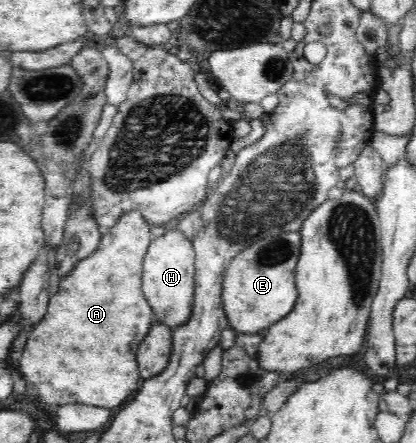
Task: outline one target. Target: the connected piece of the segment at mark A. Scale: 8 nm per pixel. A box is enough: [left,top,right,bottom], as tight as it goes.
[19,211,154,411]

